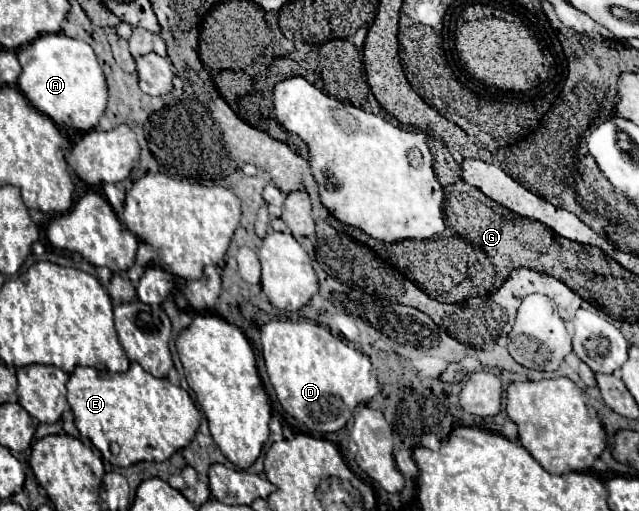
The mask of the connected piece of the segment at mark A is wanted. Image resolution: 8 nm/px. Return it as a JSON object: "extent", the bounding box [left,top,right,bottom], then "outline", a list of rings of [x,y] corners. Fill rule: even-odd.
{"extent":[17,34,107,132],"outline":[[[43,34],[37,40],[33,40],[31,44],[23,46],[17,52],[17,58],[23,68],[23,72],[19,76],[19,90],[29,98],[29,102],[39,112],[49,116],[57,124],[65,124],[65,126],[71,126],[71,128],[77,128],[83,132],[89,132],[97,126],[97,122],[107,106],[107,84],[103,78],[103,70],[97,62],[97,56],[87,42],[69,38],[65,34]]]}

